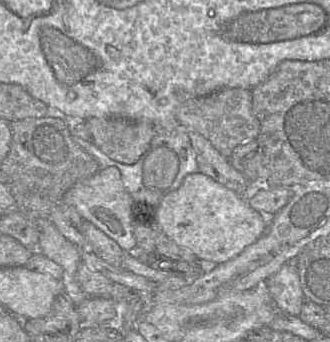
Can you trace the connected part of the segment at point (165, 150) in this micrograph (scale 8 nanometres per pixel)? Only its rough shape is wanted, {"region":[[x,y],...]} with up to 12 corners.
{"region":[[188,131],[158,132],[134,164],[77,143],[115,167],[135,202],[156,208],[199,172]]}

